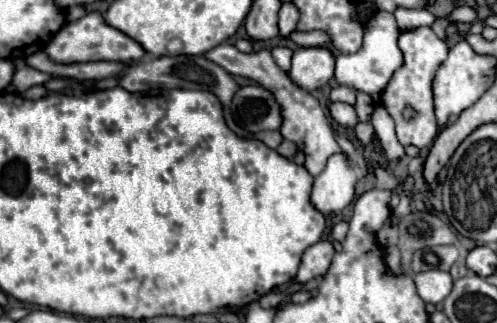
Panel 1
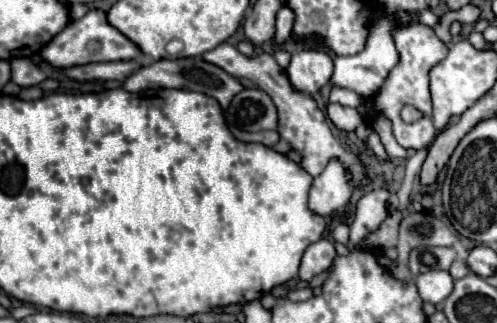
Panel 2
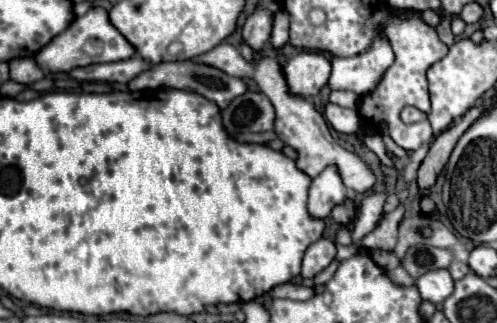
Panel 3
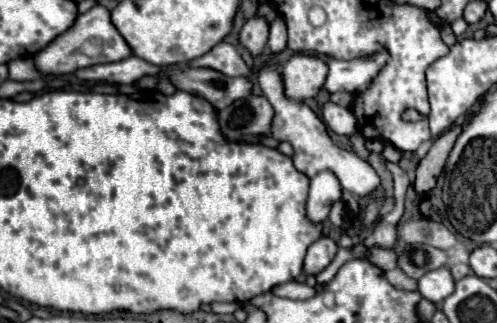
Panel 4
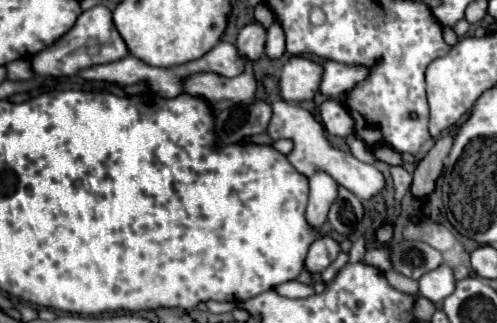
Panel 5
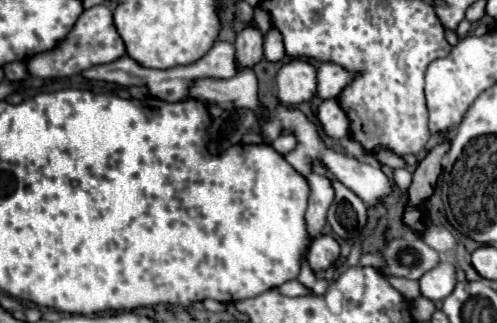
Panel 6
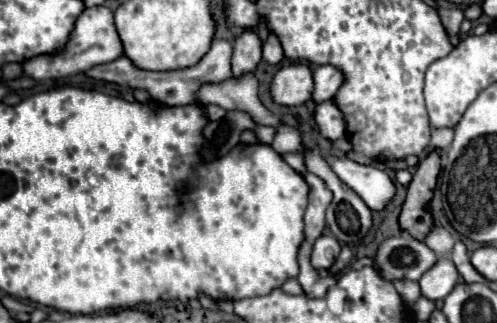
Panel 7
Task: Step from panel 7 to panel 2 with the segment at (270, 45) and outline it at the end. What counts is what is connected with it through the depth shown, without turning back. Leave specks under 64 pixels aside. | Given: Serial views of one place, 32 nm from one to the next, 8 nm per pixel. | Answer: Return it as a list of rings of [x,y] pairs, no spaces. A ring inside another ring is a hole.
[[[284,4],[284,6],[278,10],[278,16],[276,16],[276,36],[274,36],[274,40],[276,40],[278,44],[282,44],[284,40],[290,38],[294,18],[296,18],[296,14],[292,12],[292,8],[288,8],[288,4]]]

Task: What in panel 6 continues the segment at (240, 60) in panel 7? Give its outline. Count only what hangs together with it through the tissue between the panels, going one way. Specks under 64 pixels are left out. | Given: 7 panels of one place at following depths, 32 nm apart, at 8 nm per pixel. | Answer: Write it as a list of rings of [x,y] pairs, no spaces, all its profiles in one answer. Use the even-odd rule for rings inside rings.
[[[250,24],[250,26],[246,26],[238,34],[234,46],[236,46],[236,64],[240,68],[254,66],[262,58],[262,54],[264,54],[264,50],[262,50],[264,36],[262,36],[262,32],[260,32],[258,26]]]

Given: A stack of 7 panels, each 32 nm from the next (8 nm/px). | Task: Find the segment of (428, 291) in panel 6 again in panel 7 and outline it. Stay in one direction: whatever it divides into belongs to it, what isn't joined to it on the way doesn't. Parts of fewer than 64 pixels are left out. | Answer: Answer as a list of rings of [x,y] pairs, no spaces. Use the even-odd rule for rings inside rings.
[[[438,260],[434,268],[430,268],[422,278],[420,278],[420,288],[422,296],[428,300],[442,300],[446,298],[452,288],[458,282],[458,270],[452,260]]]

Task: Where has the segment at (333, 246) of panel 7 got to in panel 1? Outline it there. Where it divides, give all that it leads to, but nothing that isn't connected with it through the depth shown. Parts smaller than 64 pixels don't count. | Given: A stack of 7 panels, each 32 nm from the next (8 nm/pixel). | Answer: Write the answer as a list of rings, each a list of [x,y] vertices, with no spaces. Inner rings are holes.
[[[322,240],[314,246],[310,246],[304,256],[302,256],[302,264],[300,264],[300,270],[294,278],[294,282],[298,284],[304,284],[312,278],[320,278],[326,274],[330,262],[332,262],[332,256],[334,256],[334,248],[328,240]]]

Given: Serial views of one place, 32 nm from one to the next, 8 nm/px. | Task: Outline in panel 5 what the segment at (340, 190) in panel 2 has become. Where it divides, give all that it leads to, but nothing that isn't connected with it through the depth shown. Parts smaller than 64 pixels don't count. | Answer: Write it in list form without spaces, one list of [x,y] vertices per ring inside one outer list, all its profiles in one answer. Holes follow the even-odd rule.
[[[318,172],[310,178],[310,198],[306,208],[306,220],[312,228],[320,228],[326,222],[330,204],[338,196],[338,182],[328,172]]]

